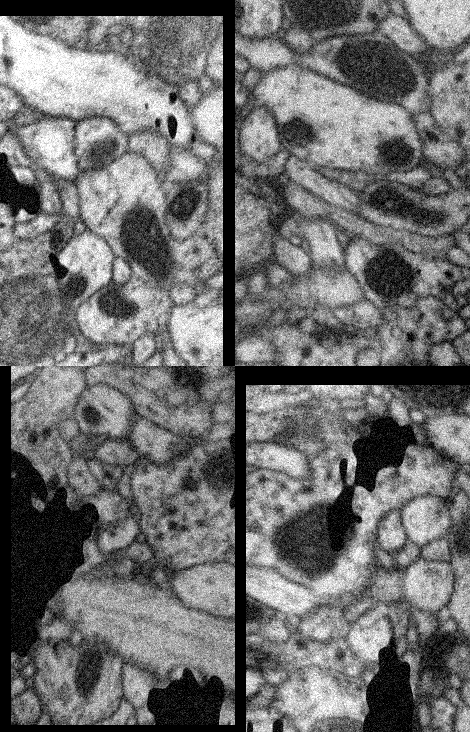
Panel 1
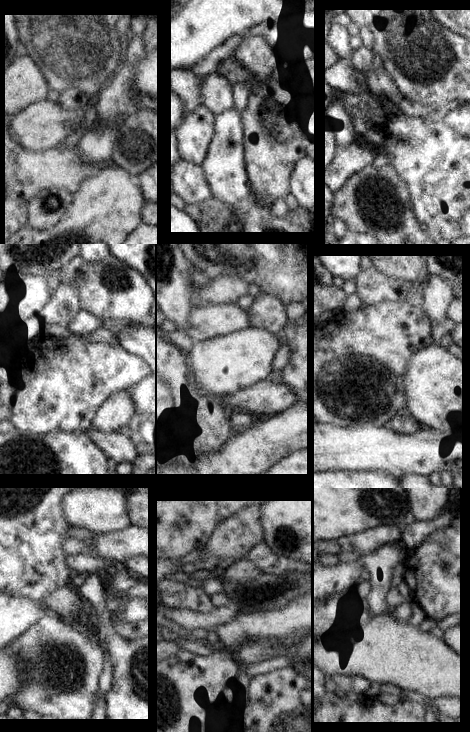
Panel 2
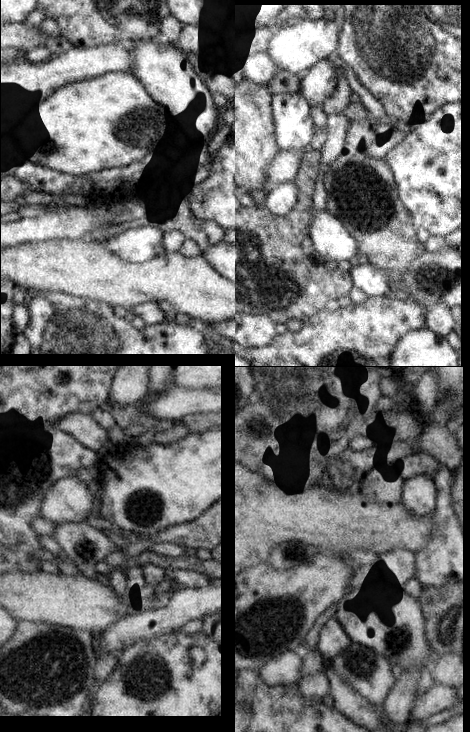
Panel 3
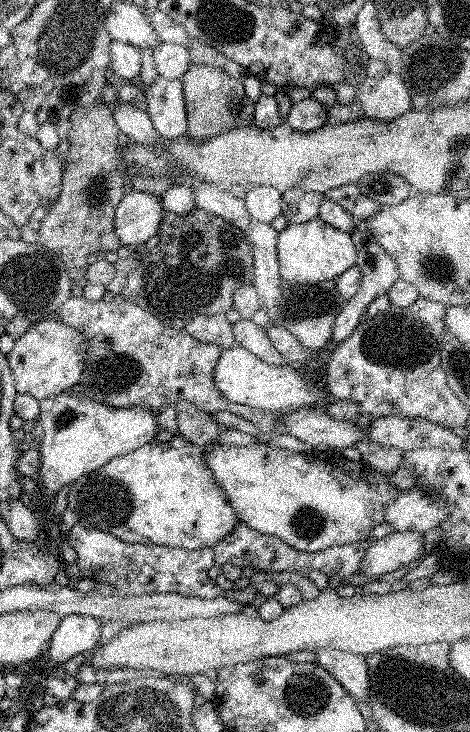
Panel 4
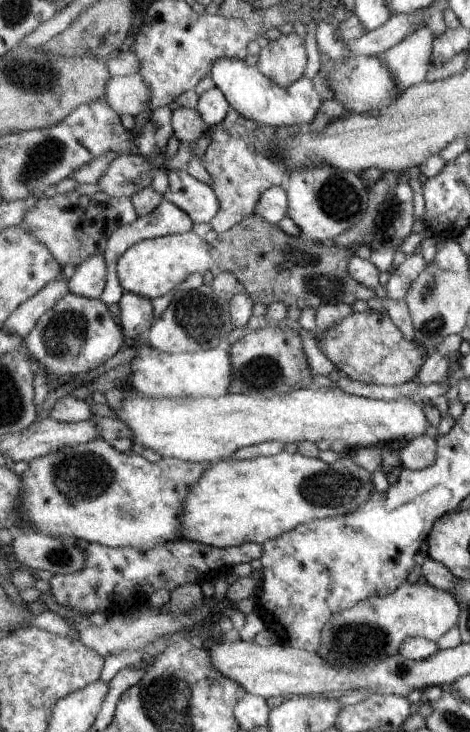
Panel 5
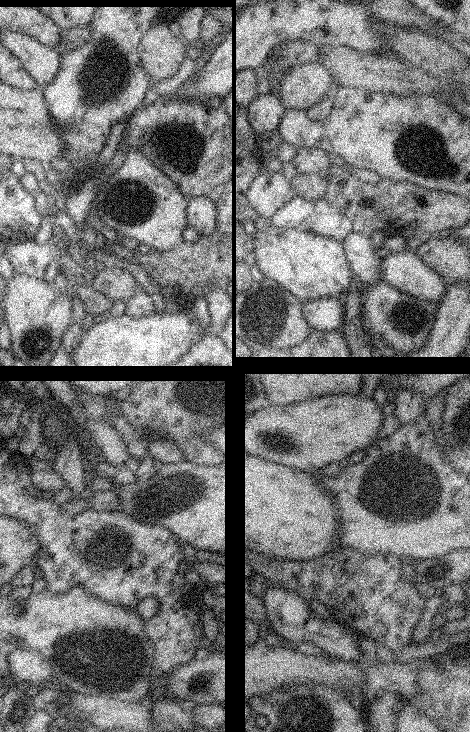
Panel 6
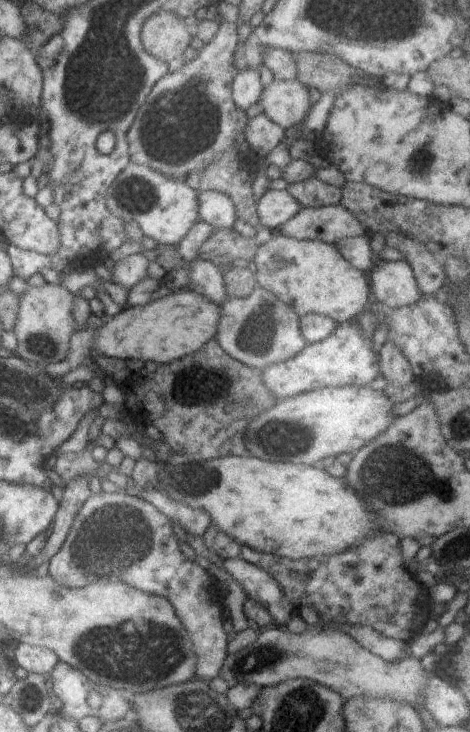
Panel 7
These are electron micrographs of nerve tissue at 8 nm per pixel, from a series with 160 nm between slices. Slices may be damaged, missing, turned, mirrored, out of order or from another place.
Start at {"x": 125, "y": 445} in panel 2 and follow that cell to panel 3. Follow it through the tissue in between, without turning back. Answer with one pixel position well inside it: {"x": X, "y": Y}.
{"x": 81, "y": 426}

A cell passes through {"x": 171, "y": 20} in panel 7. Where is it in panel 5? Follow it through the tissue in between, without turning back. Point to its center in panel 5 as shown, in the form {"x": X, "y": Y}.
{"x": 283, "y": 61}

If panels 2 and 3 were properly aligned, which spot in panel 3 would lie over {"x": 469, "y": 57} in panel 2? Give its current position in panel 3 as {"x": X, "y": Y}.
{"x": 449, "y": 51}

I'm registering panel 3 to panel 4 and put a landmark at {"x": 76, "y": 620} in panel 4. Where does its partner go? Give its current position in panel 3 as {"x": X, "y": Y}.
{"x": 159, "y": 241}

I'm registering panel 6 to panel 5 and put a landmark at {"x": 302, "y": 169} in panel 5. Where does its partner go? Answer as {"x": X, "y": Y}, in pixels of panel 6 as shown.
{"x": 161, "y": 175}

